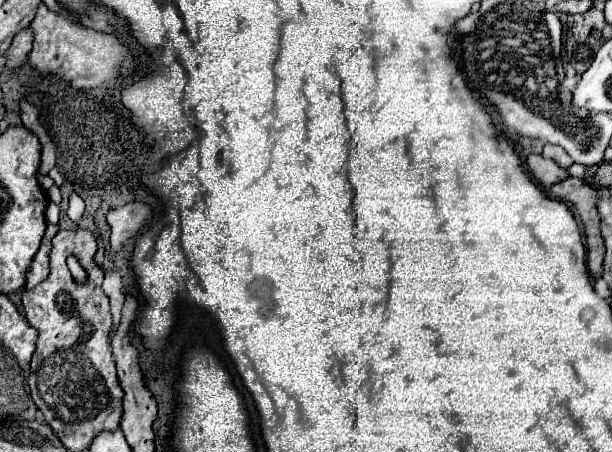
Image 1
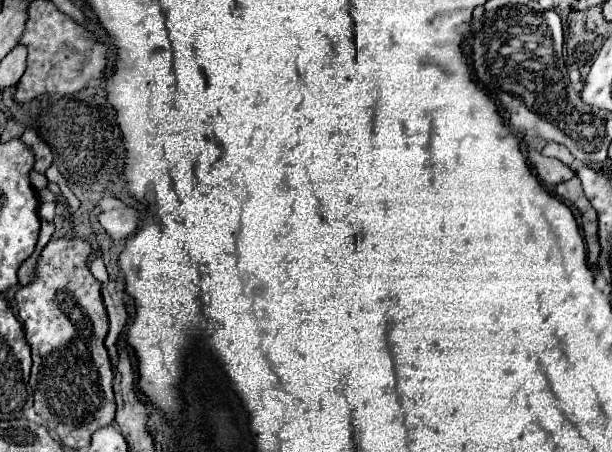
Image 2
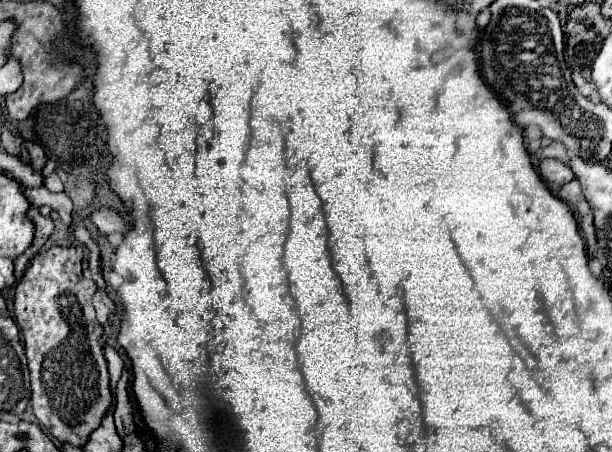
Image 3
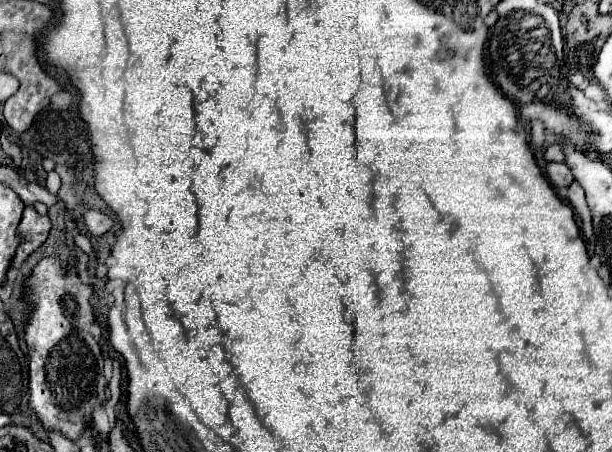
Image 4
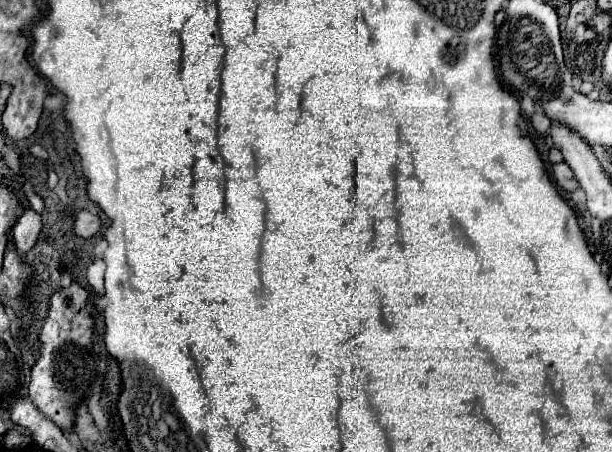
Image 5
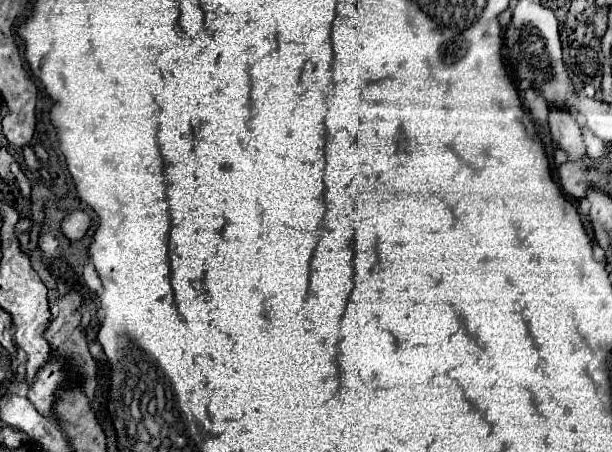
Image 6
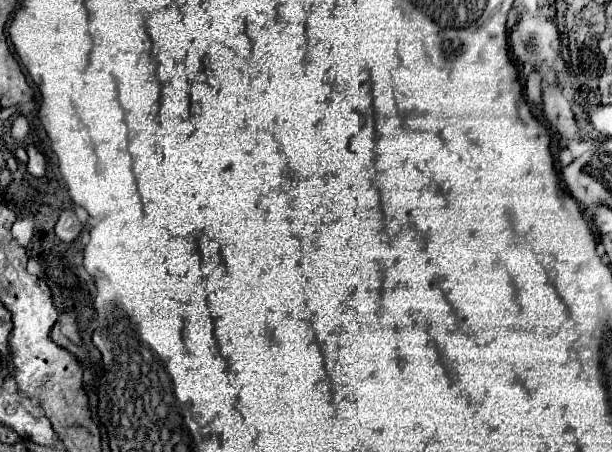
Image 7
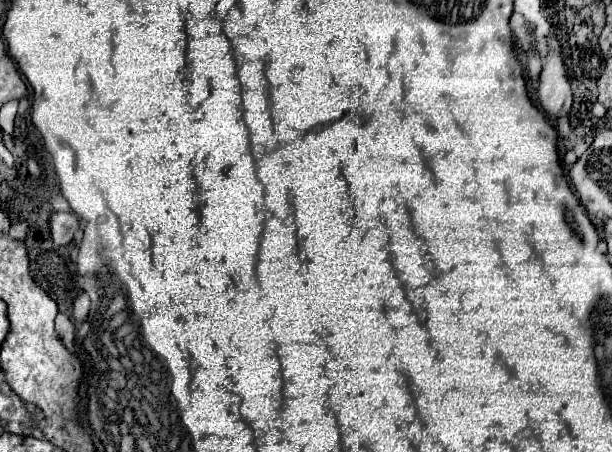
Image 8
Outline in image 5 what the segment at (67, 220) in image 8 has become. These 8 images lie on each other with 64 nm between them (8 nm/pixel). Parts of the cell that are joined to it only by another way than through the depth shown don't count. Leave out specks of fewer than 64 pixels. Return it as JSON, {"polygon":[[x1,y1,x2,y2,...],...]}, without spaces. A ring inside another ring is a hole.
{"polygon":[[80,210,74,218,74,226,72,226,74,234,80,238,92,238,94,234,98,234,102,230,100,226,100,218,96,214,90,214,88,210]]}

